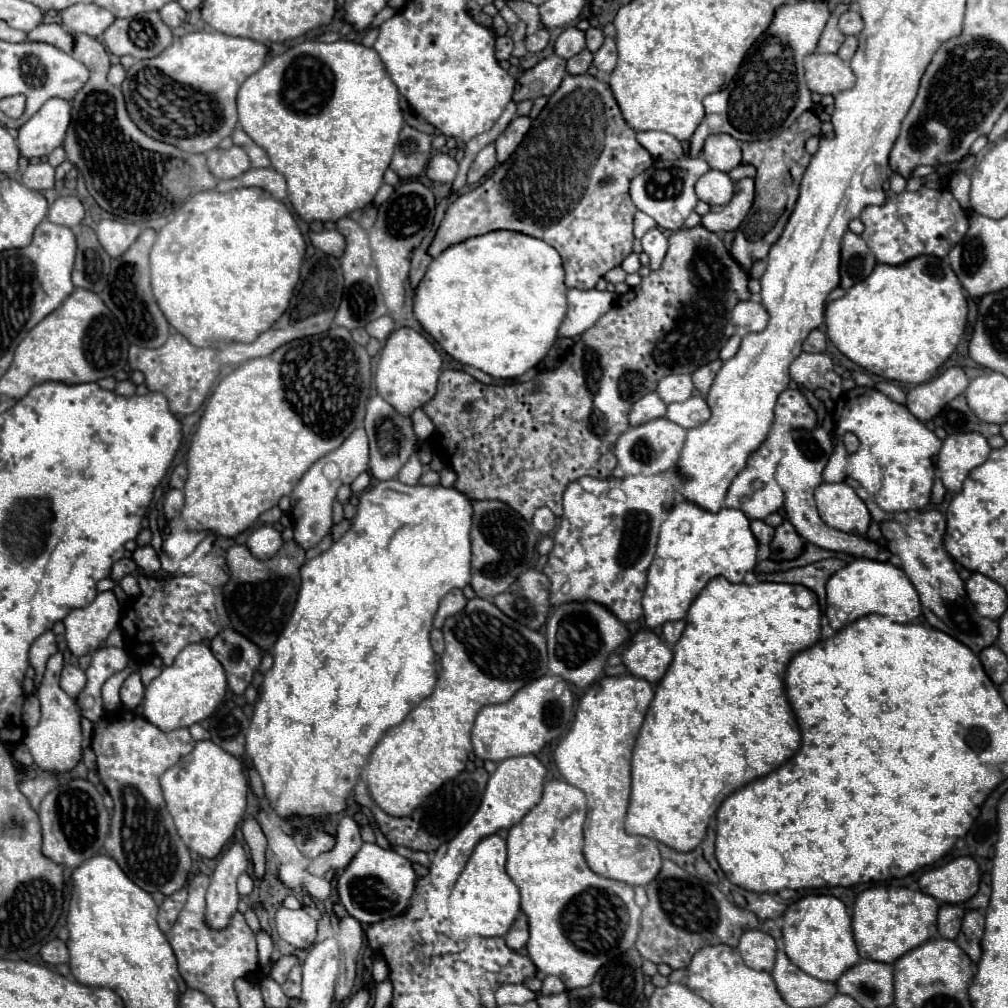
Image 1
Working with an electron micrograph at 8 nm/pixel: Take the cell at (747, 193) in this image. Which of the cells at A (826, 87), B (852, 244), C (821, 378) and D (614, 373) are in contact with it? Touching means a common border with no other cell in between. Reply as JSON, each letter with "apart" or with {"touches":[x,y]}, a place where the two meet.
{"A":"apart","B":"apart","C":"apart","D":{"touches":[709,229]}}

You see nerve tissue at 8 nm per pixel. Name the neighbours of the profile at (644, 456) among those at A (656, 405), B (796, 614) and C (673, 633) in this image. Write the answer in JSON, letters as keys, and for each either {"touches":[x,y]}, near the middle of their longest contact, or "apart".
{"A":{"touches":[647,421]},"B":"apart","C":"apart"}

